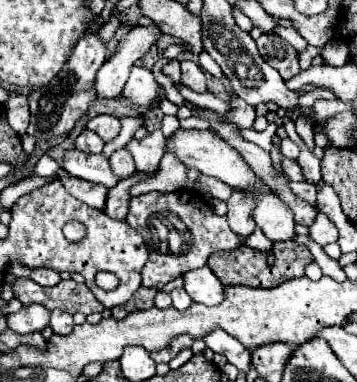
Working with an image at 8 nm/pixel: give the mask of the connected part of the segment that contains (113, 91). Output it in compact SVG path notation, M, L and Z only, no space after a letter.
M157 23L147 27L133 27L117 47L117 53L97 71L97 93L99 99L115 99L129 77L129 69L161 39L163 31Z

